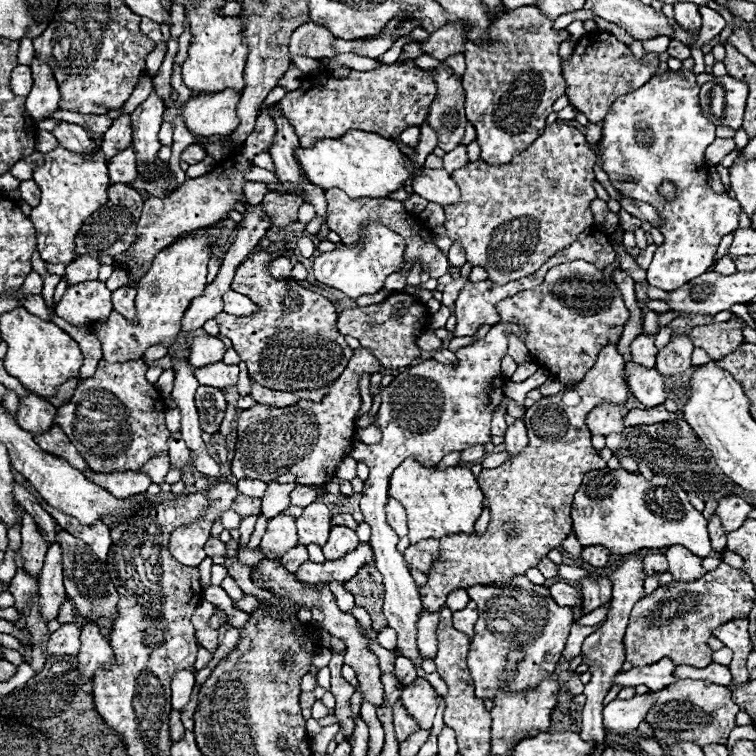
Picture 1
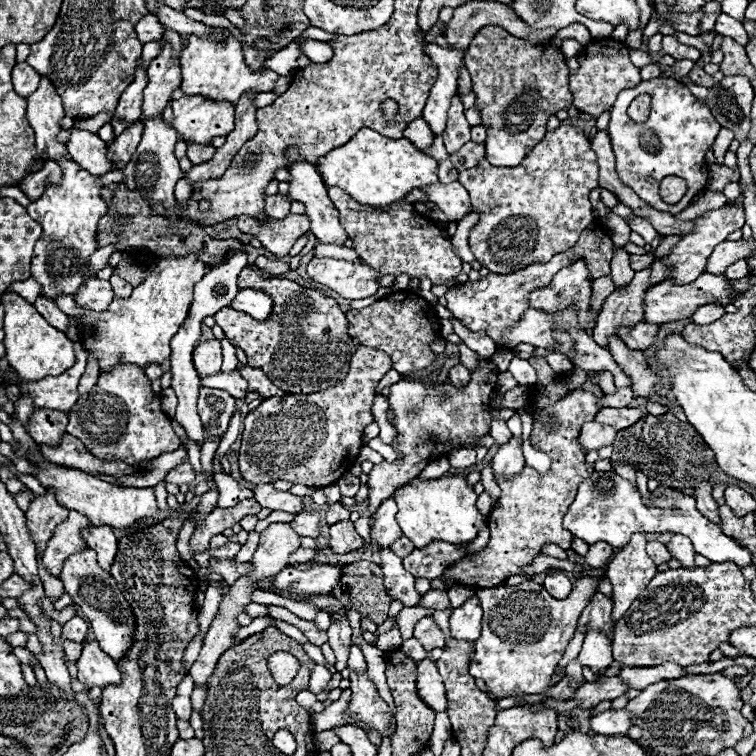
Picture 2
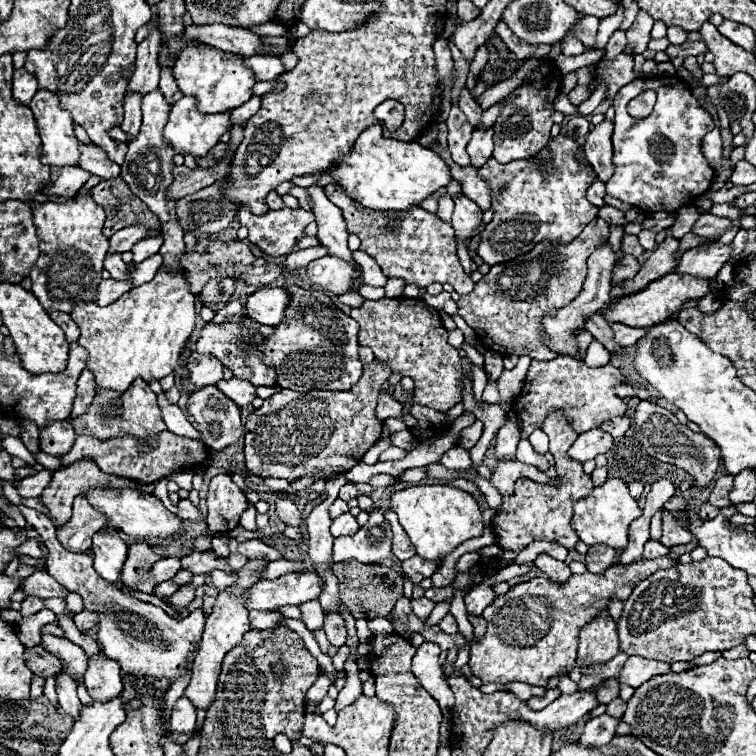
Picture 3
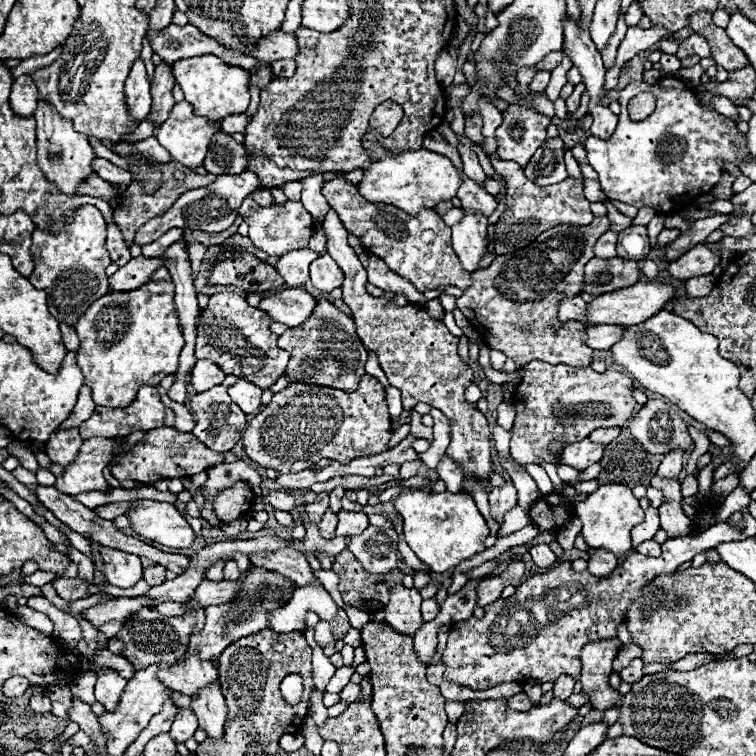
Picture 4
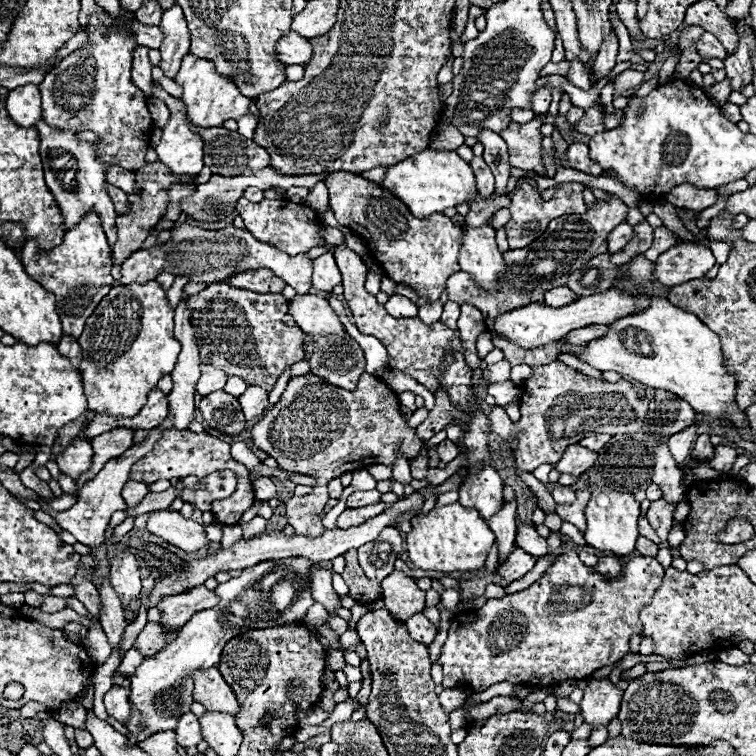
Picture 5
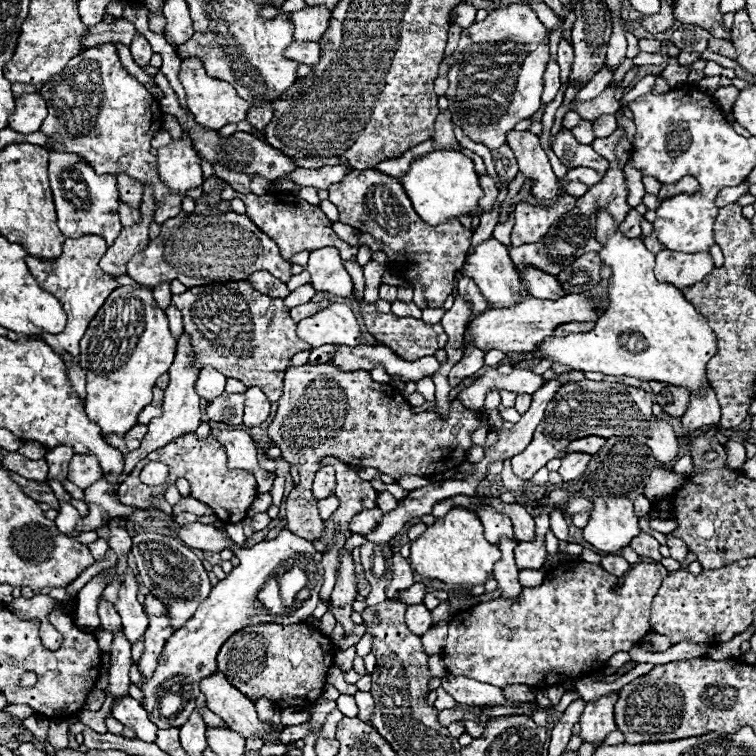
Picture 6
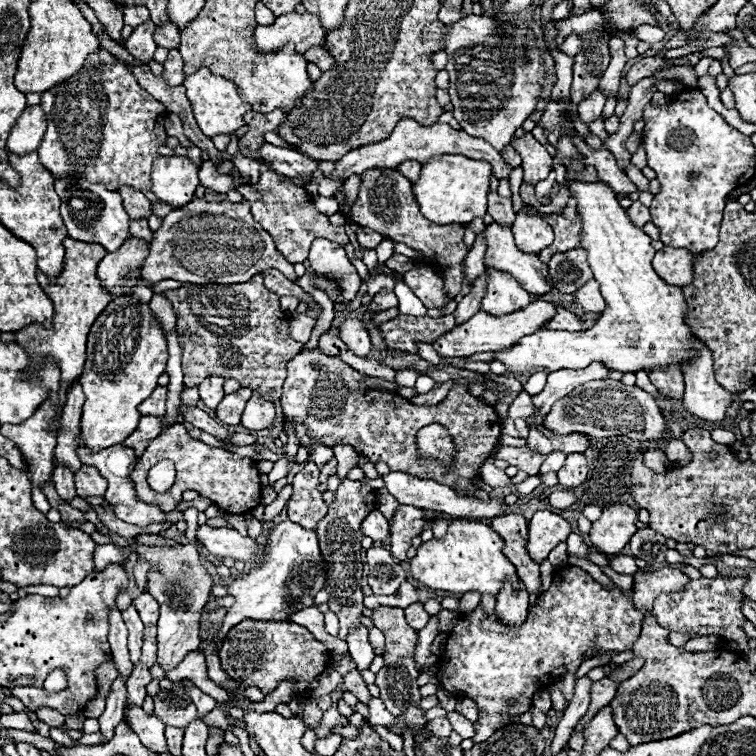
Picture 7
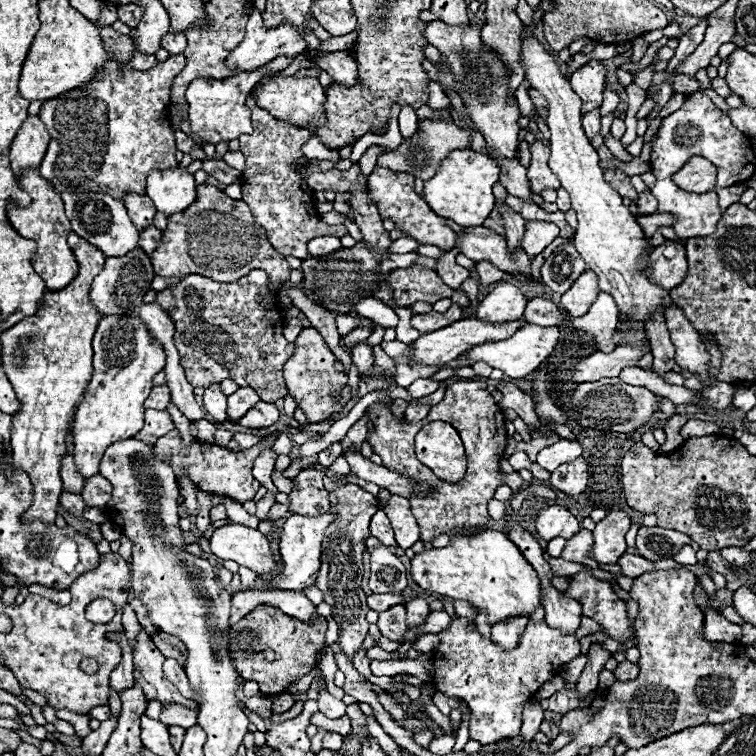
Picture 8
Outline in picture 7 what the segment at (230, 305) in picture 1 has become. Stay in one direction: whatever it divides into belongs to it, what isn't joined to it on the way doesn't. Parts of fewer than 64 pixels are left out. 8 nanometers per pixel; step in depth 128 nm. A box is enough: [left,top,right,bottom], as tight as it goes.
[290,305,372,358]

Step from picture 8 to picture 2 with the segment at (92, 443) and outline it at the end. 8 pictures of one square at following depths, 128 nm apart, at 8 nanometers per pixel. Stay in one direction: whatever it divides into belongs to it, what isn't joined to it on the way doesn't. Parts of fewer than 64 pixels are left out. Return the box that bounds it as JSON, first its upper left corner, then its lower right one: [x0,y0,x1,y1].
[56,254,206,372]

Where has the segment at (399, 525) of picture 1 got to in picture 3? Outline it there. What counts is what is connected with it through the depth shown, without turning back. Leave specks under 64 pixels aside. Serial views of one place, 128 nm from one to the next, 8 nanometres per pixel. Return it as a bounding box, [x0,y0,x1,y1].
[261,508,392,580]

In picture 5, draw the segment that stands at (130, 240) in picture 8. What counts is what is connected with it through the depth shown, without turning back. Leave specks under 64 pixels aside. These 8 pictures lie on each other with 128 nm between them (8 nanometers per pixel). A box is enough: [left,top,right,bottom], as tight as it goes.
[36,120,116,246]

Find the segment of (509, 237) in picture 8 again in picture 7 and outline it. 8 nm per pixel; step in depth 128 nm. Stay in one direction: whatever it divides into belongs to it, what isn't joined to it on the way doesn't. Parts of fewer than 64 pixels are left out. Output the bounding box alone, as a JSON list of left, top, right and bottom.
[488,192,516,228]

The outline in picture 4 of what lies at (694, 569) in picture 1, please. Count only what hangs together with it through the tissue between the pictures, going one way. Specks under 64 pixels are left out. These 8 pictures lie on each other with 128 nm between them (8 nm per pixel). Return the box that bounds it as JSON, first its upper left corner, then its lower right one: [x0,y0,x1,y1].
[652,478,692,538]

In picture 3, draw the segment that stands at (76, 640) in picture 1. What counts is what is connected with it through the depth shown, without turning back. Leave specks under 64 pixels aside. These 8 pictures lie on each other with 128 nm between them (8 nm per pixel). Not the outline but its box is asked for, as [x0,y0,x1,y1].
[74,608,100,632]

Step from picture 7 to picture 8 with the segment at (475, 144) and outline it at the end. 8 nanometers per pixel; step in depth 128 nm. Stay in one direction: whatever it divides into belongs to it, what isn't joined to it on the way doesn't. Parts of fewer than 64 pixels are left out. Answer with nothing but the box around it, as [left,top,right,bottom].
[398,106,532,202]

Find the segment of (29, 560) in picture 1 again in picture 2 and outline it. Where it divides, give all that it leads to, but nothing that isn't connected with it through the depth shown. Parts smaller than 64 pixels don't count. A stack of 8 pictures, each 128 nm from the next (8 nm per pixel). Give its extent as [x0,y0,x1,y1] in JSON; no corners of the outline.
[26,490,68,550]

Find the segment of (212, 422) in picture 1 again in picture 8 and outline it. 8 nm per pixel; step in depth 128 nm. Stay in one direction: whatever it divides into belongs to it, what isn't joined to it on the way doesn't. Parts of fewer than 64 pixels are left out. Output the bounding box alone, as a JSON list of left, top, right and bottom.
[228,388,260,422]

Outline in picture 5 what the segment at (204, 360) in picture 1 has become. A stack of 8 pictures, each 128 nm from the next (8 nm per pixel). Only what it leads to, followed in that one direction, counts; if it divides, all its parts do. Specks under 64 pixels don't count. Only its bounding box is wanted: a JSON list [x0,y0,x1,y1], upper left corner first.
[196,364,226,396]

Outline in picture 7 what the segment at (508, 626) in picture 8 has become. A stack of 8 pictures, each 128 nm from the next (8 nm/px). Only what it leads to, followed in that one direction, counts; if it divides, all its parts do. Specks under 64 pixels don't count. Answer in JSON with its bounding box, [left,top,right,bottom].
[496,582,528,626]

